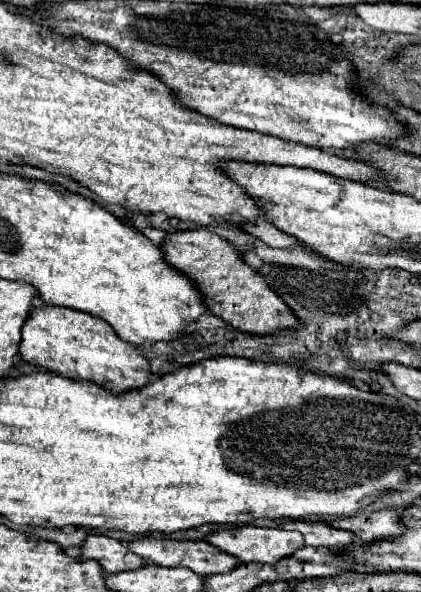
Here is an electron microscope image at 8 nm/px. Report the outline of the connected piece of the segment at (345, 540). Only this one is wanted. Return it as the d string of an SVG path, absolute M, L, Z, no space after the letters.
M282 520L280 528L284 530L298 530L304 534L308 546L332 546L332 548L346 548L354 544L354 534L348 530L338 530L322 520Z

